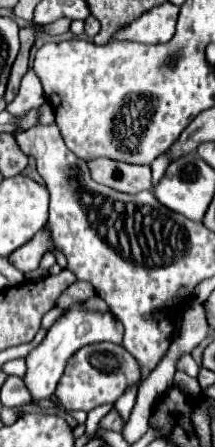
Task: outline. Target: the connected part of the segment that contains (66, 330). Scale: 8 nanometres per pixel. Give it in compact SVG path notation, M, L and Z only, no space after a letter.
M75 302L71 308L67 308L67 312L63 316L59 316L59 320L47 330L43 342L33 348L27 354L27 374L25 374L25 384L33 396L33 400L43 400L49 398L55 392L55 386L67 366L67 362L71 360L71 356L87 346L87 344L95 344L95 342L115 342L121 344L123 338L123 330L121 330L121 322L117 322L117 318L113 318L113 314L109 312L99 312L99 310L91 310L87 306L87 302Z

